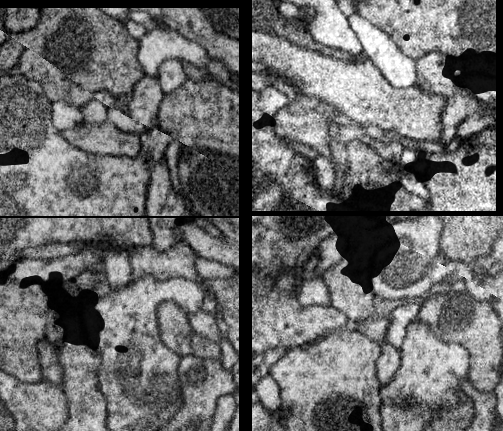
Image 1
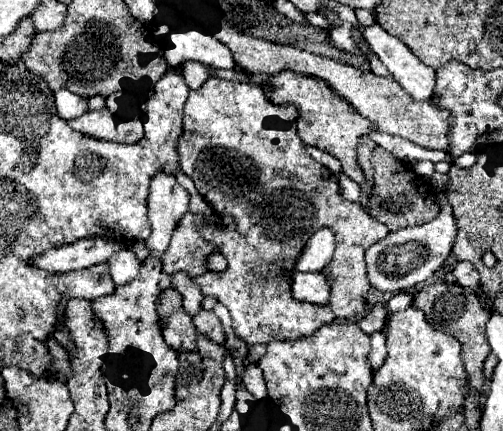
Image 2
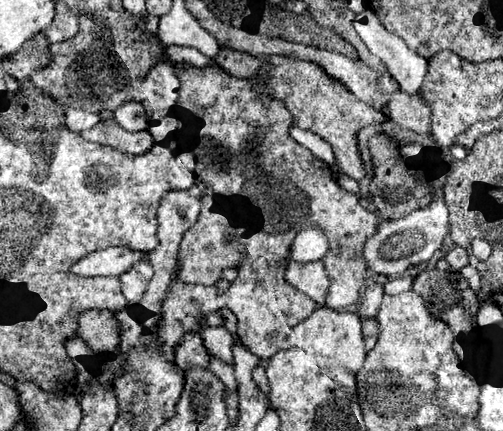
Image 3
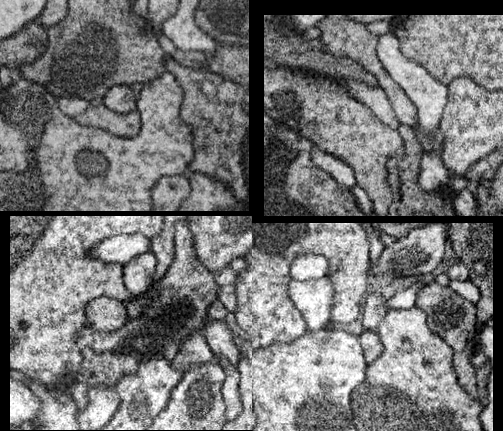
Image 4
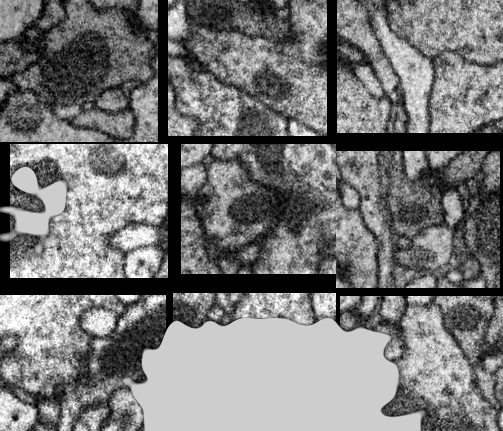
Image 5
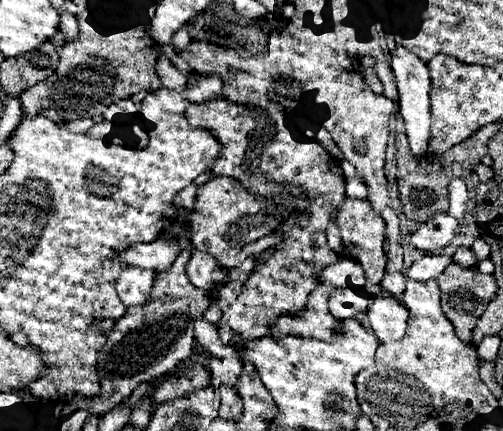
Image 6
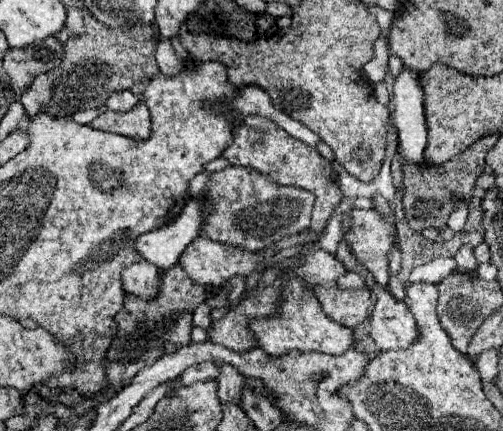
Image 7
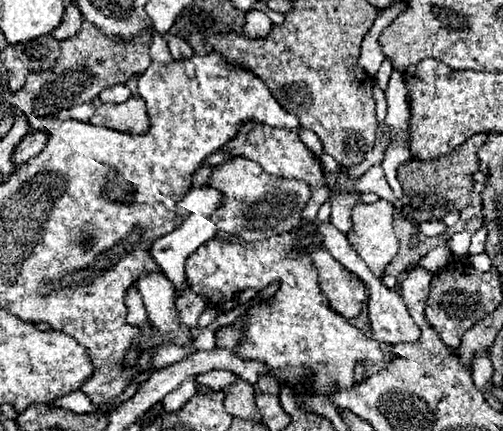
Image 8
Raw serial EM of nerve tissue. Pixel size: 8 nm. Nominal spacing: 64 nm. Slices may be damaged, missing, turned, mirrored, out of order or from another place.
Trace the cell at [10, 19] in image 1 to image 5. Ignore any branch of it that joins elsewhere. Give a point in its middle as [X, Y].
[55, 11]

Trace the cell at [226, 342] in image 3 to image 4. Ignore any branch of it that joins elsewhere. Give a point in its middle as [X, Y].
[218, 335]

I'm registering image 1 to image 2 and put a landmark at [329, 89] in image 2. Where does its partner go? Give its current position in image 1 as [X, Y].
[311, 78]

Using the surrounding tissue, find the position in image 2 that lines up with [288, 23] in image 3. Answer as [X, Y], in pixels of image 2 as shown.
[297, 34]

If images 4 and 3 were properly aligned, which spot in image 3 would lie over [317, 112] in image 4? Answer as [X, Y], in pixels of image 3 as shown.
[296, 86]

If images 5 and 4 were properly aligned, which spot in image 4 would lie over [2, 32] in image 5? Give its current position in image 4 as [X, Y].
[9, 30]

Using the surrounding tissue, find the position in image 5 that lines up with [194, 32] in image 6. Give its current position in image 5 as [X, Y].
[186, 15]

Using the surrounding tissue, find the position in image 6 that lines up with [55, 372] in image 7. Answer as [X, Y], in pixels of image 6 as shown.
[54, 381]

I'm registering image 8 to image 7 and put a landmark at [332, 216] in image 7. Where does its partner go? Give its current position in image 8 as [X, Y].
[325, 211]

